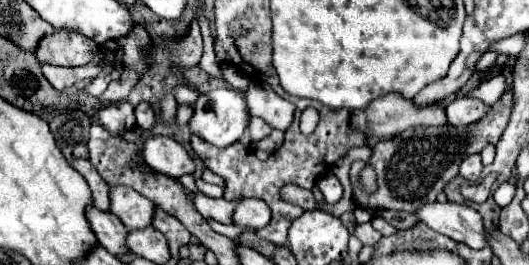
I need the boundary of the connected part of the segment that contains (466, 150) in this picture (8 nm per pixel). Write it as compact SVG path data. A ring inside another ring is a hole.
M505 89L499 101L489 107L487 115L479 123L471 123L465 127L449 127L449 125L413 127L393 139L379 141L373 147L373 155L369 159L369 165L377 173L377 189L373 193L363 191L359 181L363 171L363 161L353 161L351 165L353 199L359 205L371 205L375 209L395 209L407 213L417 211L417 207L423 203L433 203L437 195L445 189L445 185L457 175L457 169L467 155L481 153L485 145L497 145L509 123L511 103L513 103L513 91Z

